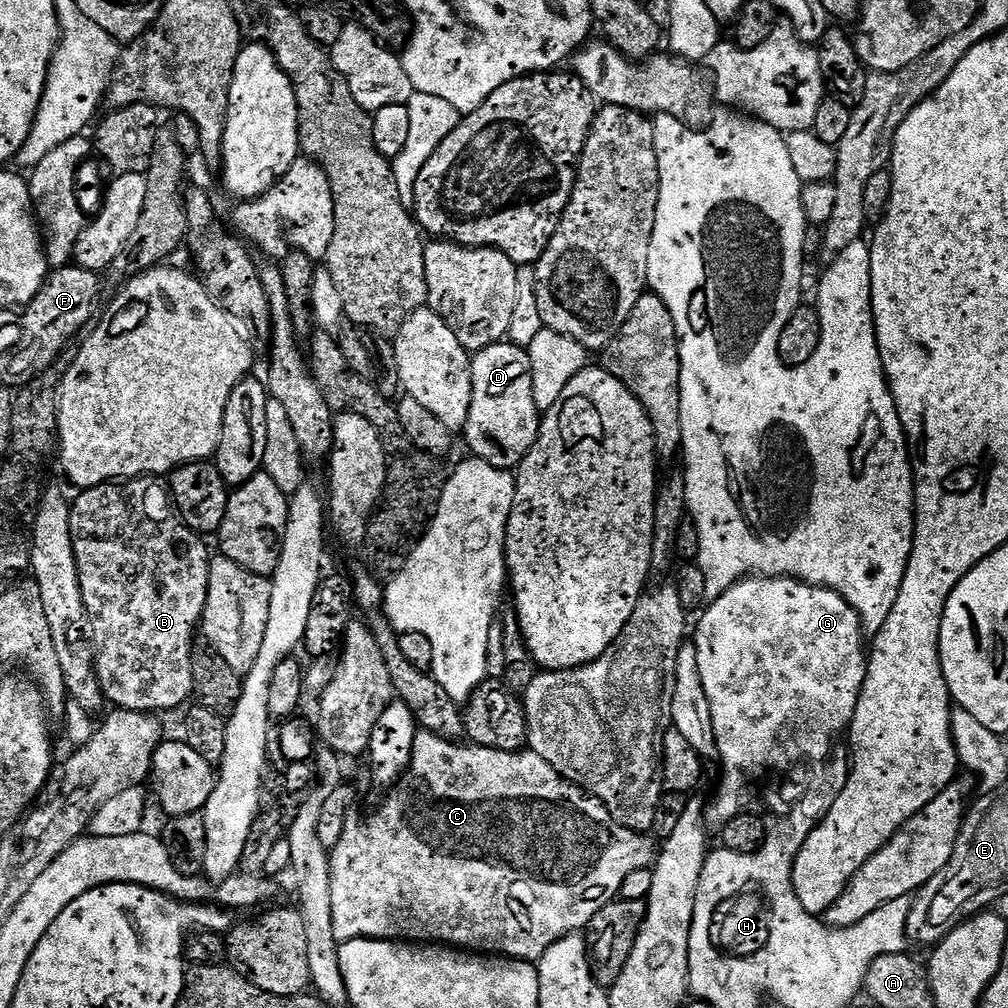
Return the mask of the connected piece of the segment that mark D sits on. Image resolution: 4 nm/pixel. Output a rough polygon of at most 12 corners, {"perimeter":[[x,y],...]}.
{"perimeter":[[525,349],[471,357],[462,437],[473,457],[515,469],[542,413]]}

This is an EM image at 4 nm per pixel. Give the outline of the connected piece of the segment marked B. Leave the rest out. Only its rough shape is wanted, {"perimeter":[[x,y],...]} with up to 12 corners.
{"perimeter":[[156,478],[71,501],[109,705],[183,709],[210,551]]}

